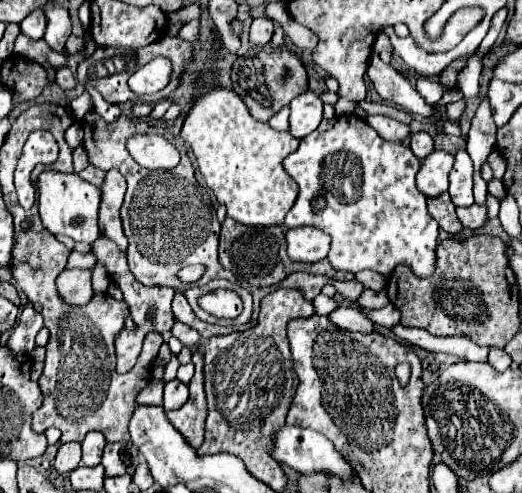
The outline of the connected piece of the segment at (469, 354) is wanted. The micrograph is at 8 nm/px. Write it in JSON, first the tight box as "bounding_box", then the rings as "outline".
{"bounding_box":[392,325,489,361],"outline":[[[396,325],[392,329],[393,333],[409,343],[409,345],[417,345],[417,347],[423,347],[427,351],[435,351],[435,353],[451,353],[451,355],[459,355],[459,357],[465,357],[469,361],[485,361],[487,359],[487,353],[489,349],[487,347],[479,347],[475,345],[473,341],[469,341],[467,337],[433,337],[429,333],[425,333],[423,329],[407,329],[407,327]]]}

